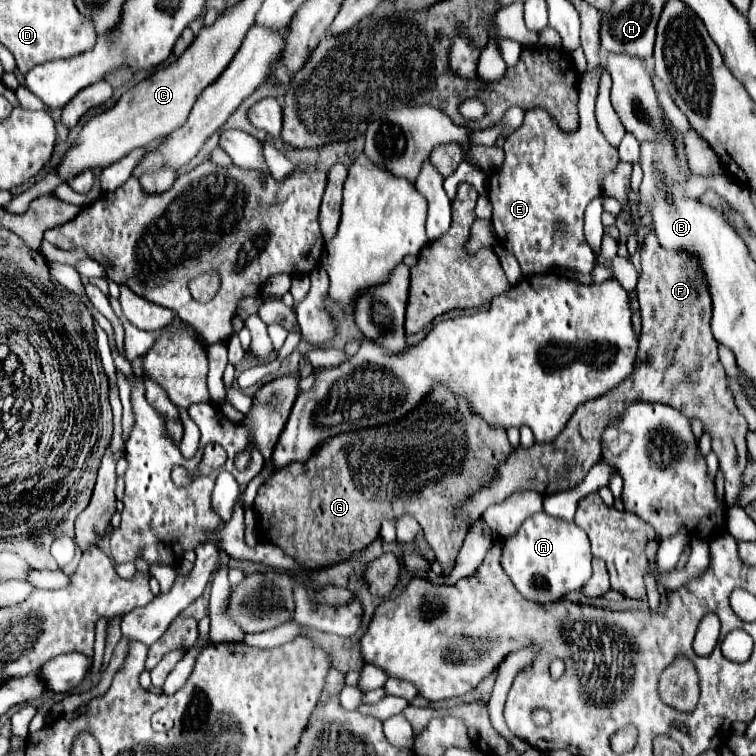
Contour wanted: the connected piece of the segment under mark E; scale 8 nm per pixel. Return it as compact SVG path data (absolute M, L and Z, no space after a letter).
M600 68L592 74L582 74L580 126L576 132L562 132L550 112L532 108L526 112L524 124L514 136L508 136L508 144L504 146L506 160L496 172L498 184L488 194L494 206L492 224L498 240L516 256L524 274L550 272L552 266L590 274L594 268L596 256L584 236L584 210L602 192L604 174L618 164L618 150L594 126L598 76Z

